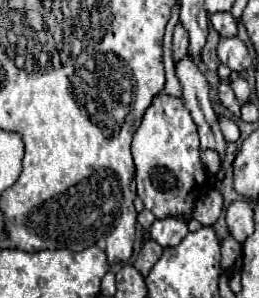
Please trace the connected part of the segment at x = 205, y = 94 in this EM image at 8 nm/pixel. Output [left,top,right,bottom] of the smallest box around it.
[175,56,227,156]

